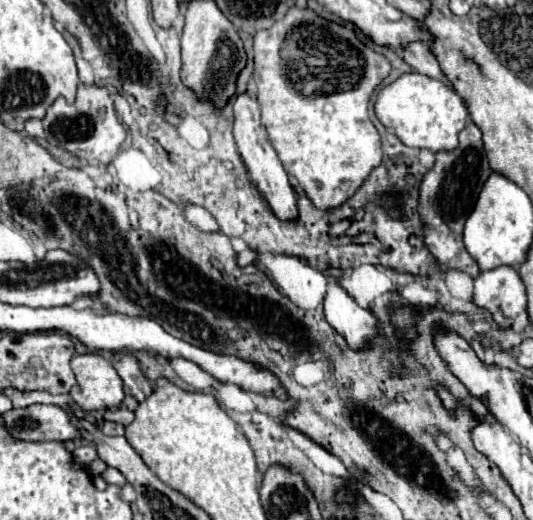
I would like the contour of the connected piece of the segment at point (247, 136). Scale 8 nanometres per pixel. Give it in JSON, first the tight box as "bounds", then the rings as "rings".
{"bounds":[234,91,296,219],"rings":[[[250,91],[238,93],[234,99],[234,139],[236,139],[238,153],[250,171],[250,179],[256,183],[258,191],[264,195],[264,199],[268,201],[276,217],[296,219],[296,193],[288,181],[288,175],[272,143],[268,141],[268,133],[260,121],[260,103],[250,95]]]}

